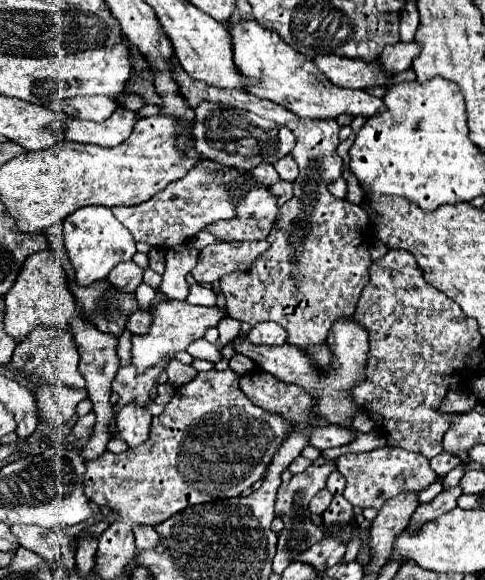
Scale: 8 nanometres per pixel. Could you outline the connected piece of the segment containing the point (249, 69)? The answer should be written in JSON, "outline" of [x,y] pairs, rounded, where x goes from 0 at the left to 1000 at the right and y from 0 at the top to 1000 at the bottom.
{"outline":[[[499,29],[499,36],[474,50],[474,60],[482,74],[482,109],[499,119],[499,129],[515,133],[515,150],[507,157],[520,164],[598,184],[598,191],[610,191],[614,202],[635,202],[656,209],[693,205],[705,195],[759,205],[767,198],[796,191],[792,174],[763,164],[759,157],[689,150],[647,116],[643,102],[606,88],[594,74],[586,74],[586,67],[573,64],[573,57],[548,53],[520,29]]]}

